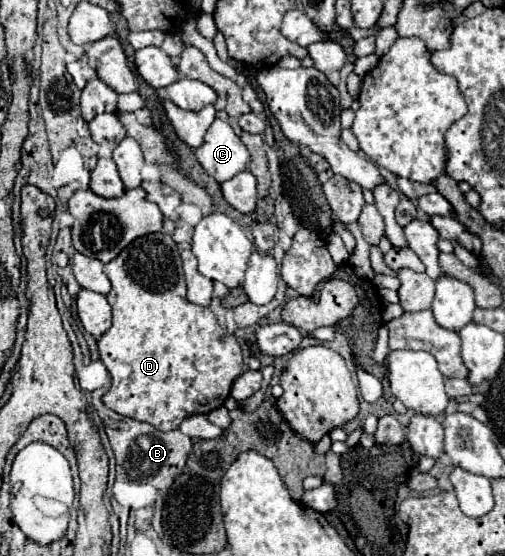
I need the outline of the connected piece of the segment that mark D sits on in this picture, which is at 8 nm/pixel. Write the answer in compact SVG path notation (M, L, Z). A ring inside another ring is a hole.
M163 232L133 240L115 260L105 264L111 280L107 300L113 308L113 326L97 340L99 358L111 374L111 388L103 394L103 404L121 416L153 424L161 432L171 432L191 414L209 414L229 398L233 380L241 374L243 354L237 338L217 324L207 306L195 306L185 296L185 276L181 256L171 236Z

